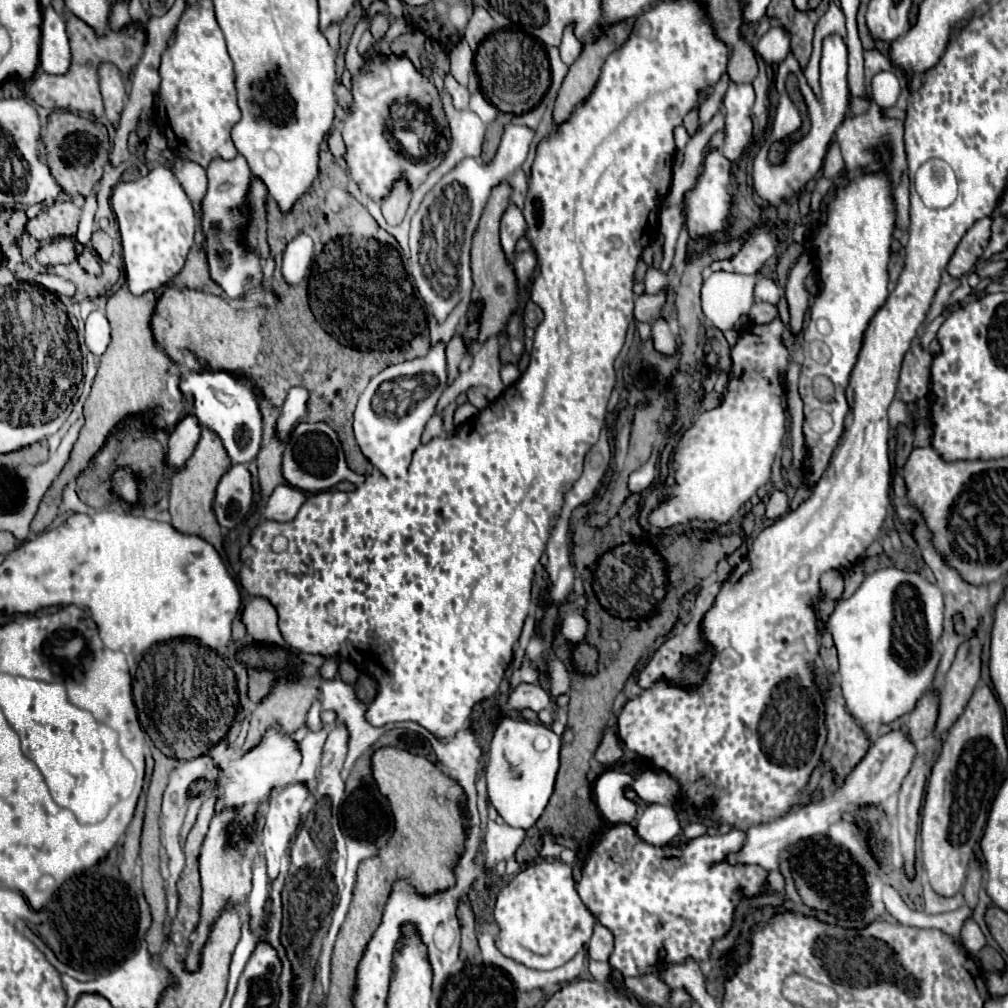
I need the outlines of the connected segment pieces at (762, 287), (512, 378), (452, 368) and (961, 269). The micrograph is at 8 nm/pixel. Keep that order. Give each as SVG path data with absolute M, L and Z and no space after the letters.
M756 272L756 302L770 302L770 304L778 304L780 300L780 288L776 284L776 280L764 272Z
M504 364L500 368L500 376L502 376L504 386L510 386L510 384L514 384L518 380L518 368L514 364Z
M454 336L450 342L448 342L448 348L446 348L446 358L448 358L448 382L452 382L456 376L458 376L458 366L462 362L462 358L466 356L466 346L462 342L460 336Z
M990 218L978 220L960 240L956 252L948 262L948 274L960 278L964 272L972 272L974 264L982 256L990 238Z

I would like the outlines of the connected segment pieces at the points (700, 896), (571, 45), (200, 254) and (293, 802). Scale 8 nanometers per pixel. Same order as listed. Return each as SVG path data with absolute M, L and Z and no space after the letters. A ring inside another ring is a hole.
M612 824L604 830L582 868L576 888L594 918L614 934L610 966L622 976L640 978L688 958L708 960L712 942L724 938L732 928L740 900L770 892L766 870L728 864L728 854L738 852L744 840L746 832L732 828L728 834L704 834L682 846L652 846L630 824ZM662 950L666 956L660 962L658 954Z
M568 26L564 30L564 38L562 38L562 44L560 44L560 58L562 58L562 62L570 66L580 56L582 48L584 48L584 42L574 34L574 26Z
M204 246L192 248L192 252L188 254L188 260L186 260L186 266L172 280L172 286L174 288L190 288L190 290L204 290L206 286L216 286L216 282L210 278Z
M304 782L290 784L274 798L266 808L266 824L262 828L262 848L268 868L268 882L274 882L280 874L280 860L288 852L292 836L300 824L300 808L308 798Z

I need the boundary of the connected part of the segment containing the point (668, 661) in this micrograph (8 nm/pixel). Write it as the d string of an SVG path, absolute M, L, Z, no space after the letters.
M714 582L714 584L708 584L706 588L700 590L700 594L696 596L696 608L692 610L692 616L690 616L690 622L686 624L686 630L682 634L678 634L676 638L670 638L666 640L656 652L654 656L650 658L650 662L644 666L644 670L638 674L638 686L640 688L650 688L660 676L670 676L670 680L678 686L690 686L690 684L700 684L706 676L706 670L708 670L708 664L712 660L712 648L706 646L702 640L700 640L700 620L704 616L704 612L712 606L712 598L716 596L716 592L720 590L720 584Z

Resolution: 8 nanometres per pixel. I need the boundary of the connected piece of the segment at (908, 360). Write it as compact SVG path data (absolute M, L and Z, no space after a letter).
M912 344L904 356L898 390L902 392L904 402L916 402L924 398L930 386L930 352L922 350L918 344Z

